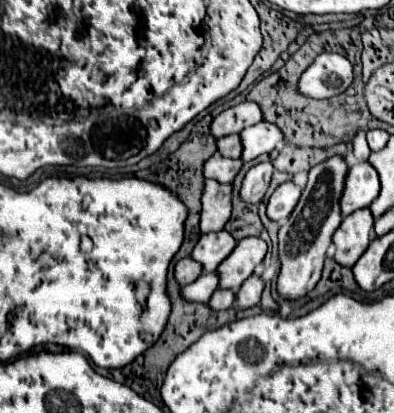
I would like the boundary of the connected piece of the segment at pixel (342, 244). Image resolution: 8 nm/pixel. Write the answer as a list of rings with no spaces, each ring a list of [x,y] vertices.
[[[361,208],[343,218],[341,226],[333,234],[333,242],[337,248],[333,258],[341,266],[353,266],[367,250],[373,234],[373,222],[375,218],[369,208]]]

